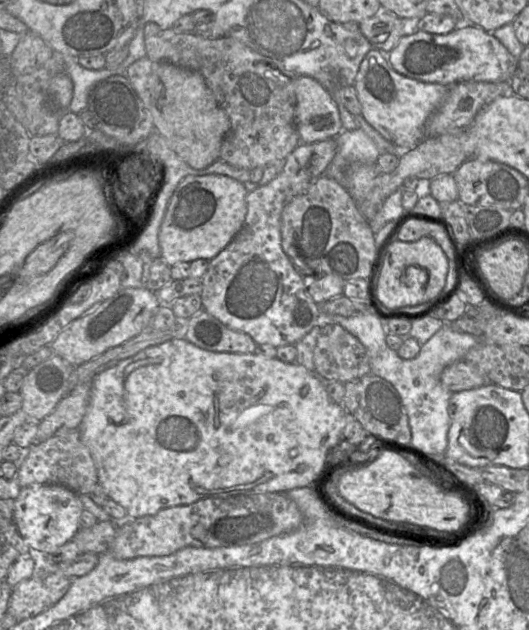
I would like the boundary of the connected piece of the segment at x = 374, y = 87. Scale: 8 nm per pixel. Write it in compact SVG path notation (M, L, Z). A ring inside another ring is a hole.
M372 47L361 62L354 87L365 121L398 148L413 149L426 138L427 121L442 104L450 86L406 77L392 68L386 54Z

